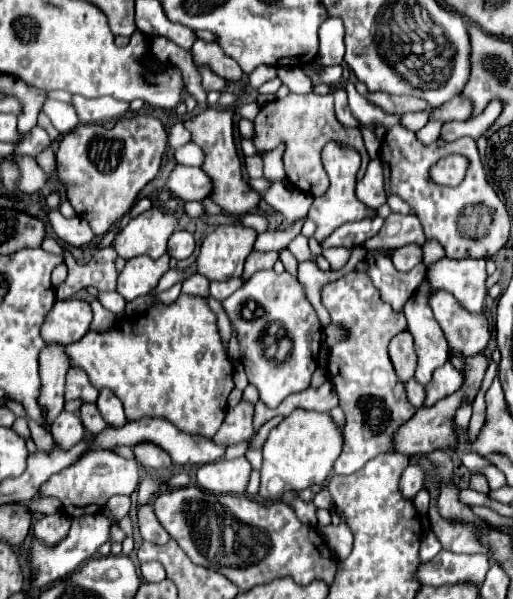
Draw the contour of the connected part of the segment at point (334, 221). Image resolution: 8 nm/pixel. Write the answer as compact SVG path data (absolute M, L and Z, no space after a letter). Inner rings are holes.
M330 142L330 146L326 146L322 150L322 162L324 162L324 168L326 168L326 172L330 176L330 188L320 198L314 198L314 204L311 205L308 212L309 219L316 223L314 238L318 242L322 242L326 238L326 234L332 234L338 226L342 226L346 222L356 222L356 220L362 220L362 218L376 216L376 210L366 208L356 198L356 172L360 168L358 152L352 150L352 148L340 146L336 142Z

